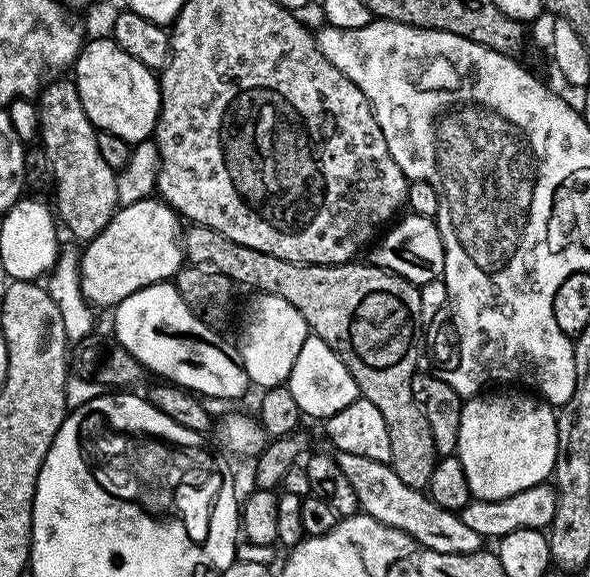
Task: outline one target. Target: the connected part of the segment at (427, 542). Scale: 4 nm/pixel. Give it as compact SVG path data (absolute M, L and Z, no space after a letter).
M337 451L335 458L347 481L351 481L358 504L369 503L367 514L375 517L375 521L383 521L383 525L403 529L403 533L417 542L418 548L435 553L475 553L482 550L482 535L467 526L458 512L435 505L424 490L416 491L411 489L411 485L403 485L389 464L343 451Z

